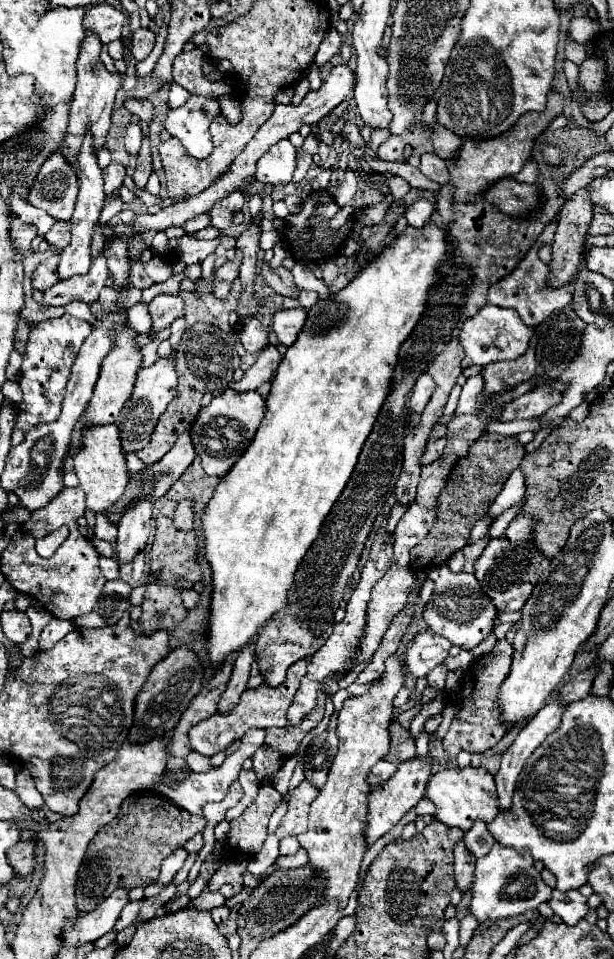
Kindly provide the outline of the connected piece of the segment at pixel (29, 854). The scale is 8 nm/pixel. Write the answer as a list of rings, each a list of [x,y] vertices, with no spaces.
[[[29,837],[27,841],[19,841],[7,851],[9,865],[13,867],[17,879],[27,879],[29,873],[35,869],[35,843],[37,839]]]

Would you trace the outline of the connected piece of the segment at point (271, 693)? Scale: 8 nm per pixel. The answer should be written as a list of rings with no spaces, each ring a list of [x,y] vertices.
[[[305,659],[297,661],[297,663],[293,663],[289,667],[287,677],[285,677],[285,681],[279,687],[269,687],[267,683],[261,683],[257,689],[247,689],[241,695],[237,707],[231,713],[227,713],[227,715],[217,713],[217,715],[209,717],[207,721],[197,723],[189,731],[191,749],[197,751],[197,753],[201,753],[201,755],[211,757],[211,755],[215,755],[219,751],[225,751],[233,741],[241,739],[245,735],[245,731],[251,729],[251,727],[263,727],[263,729],[269,729],[269,727],[287,727],[289,725],[287,723],[287,709],[289,709],[289,703],[293,701],[293,695],[295,695],[295,691],[299,687],[301,677],[305,675],[305,671],[307,671],[307,661]]]

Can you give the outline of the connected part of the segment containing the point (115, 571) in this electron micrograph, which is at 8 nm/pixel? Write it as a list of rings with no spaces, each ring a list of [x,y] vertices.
[[[101,557],[99,559],[99,567],[101,567],[101,573],[107,577],[107,579],[117,579],[119,577],[119,565],[115,559],[111,557]]]

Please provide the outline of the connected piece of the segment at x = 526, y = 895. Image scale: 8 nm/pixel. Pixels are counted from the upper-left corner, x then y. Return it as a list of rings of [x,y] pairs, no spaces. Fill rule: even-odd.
[[[493,845],[485,857],[477,859],[475,883],[471,891],[471,913],[479,921],[517,917],[527,909],[537,909],[541,903],[547,903],[549,899],[551,899],[551,887],[547,887],[541,875],[535,871],[533,857],[529,855],[529,851],[521,853],[511,847]]]

